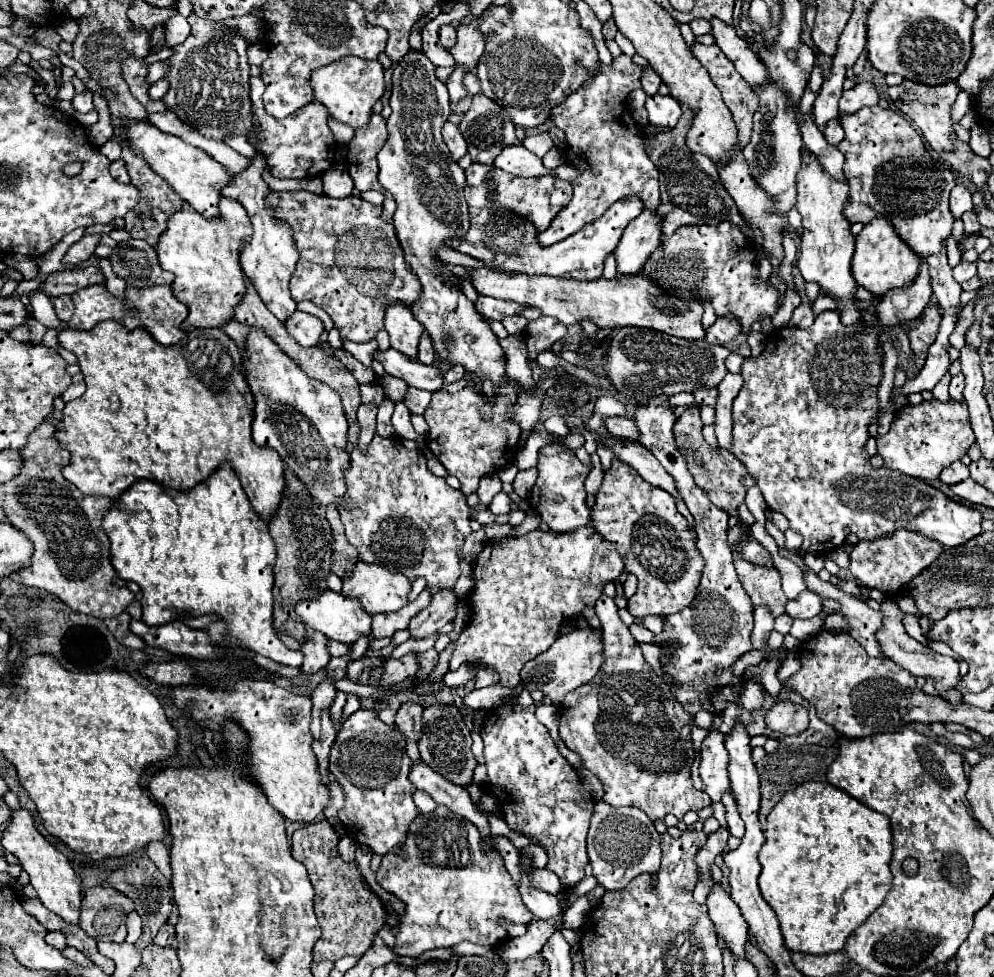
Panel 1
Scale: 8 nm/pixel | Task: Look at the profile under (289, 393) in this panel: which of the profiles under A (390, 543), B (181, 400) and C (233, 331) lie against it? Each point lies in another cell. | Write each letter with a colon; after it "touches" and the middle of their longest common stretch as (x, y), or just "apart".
A: touches (344, 480)
B: touches (253, 413)
C: touches (245, 337)

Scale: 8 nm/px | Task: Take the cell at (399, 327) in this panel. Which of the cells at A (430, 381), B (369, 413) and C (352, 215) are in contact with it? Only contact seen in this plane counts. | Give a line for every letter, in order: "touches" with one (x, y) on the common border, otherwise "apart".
A: touches (402, 353)
B: apart
C: touches (388, 305)

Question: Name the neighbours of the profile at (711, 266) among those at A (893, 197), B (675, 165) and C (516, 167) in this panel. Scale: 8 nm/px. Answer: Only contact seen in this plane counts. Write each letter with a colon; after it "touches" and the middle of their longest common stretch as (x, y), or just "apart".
A: apart
B: touches (713, 225)
C: apart

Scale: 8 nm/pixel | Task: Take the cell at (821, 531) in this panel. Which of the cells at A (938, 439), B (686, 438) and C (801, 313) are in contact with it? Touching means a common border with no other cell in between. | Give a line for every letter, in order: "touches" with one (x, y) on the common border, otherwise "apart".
A: touches (906, 474)
B: touches (739, 460)
C: touches (802, 328)

